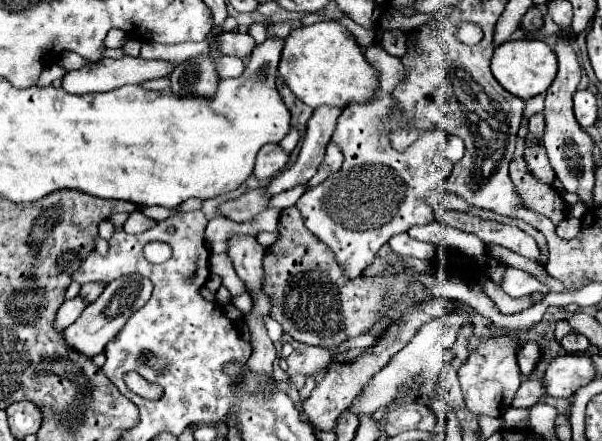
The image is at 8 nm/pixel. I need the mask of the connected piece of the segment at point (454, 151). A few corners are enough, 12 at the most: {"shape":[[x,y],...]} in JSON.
{"shape":[[458,136],[448,140],[446,158],[456,164],[464,156],[464,144]]}

